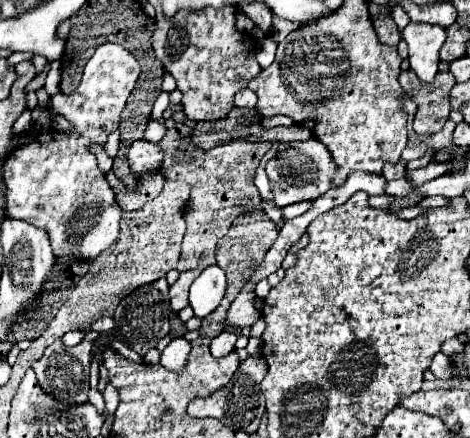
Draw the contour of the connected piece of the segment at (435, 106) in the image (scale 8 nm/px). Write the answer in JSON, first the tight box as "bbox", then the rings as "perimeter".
{"bbox":[400,71,454,133],"perimeter":[[[414,71],[400,73],[402,89],[416,101],[418,111],[414,115],[416,133],[436,133],[448,119],[450,113],[450,89],[454,87],[452,73],[438,73],[432,83],[422,83]]]}

